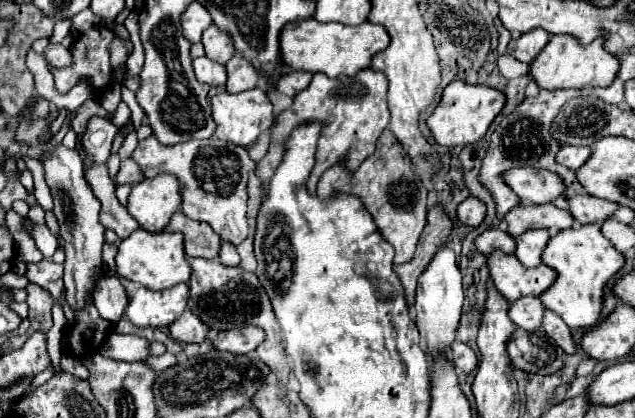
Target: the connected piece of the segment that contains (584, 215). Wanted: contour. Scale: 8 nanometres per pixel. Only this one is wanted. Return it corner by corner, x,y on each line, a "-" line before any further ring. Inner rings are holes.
575,195
569,201
569,213
581,223
581,225
589,225
589,223
603,223
609,217
613,217
613,213
619,209
617,203
605,201
605,199
597,199
591,195

